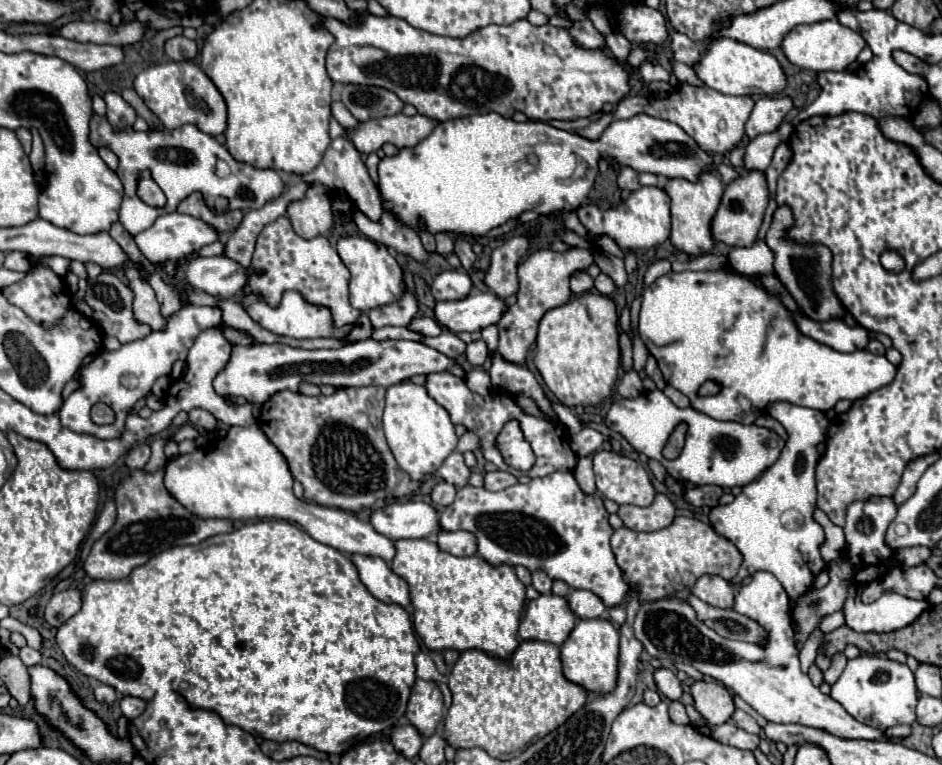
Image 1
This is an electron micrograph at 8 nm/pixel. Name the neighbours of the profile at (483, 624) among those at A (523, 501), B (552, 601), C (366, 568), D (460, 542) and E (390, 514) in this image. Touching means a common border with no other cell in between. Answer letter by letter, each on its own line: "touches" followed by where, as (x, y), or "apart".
A: touches (493, 565)
B: touches (520, 621)
C: touches (403, 579)
D: touches (451, 553)
E: touches (412, 538)

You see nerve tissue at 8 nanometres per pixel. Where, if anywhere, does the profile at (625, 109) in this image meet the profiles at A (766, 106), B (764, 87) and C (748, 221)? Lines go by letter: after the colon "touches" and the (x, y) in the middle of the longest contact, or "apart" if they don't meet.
A: touches (748, 117)
B: touches (728, 93)
C: apart

